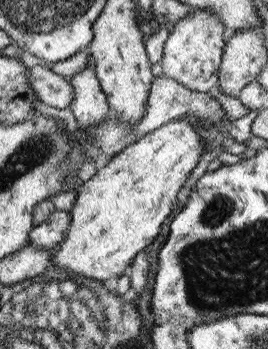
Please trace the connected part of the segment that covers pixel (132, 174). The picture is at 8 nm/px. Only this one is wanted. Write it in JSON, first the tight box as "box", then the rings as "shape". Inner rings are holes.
{"box":[49,118,204,283],"shape":[[[185,118],[170,120],[120,150],[92,178],[81,182],[79,188],[76,187],[76,201],[68,212],[71,217],[69,226],[63,240],[51,253],[49,267],[60,267],[68,273],[76,273],[102,283],[106,279],[120,276],[131,264],[132,258],[158,235],[160,224],[174,209],[178,191],[186,183],[188,175],[192,173],[203,153],[204,141],[198,136],[194,119],[188,121]]]}

